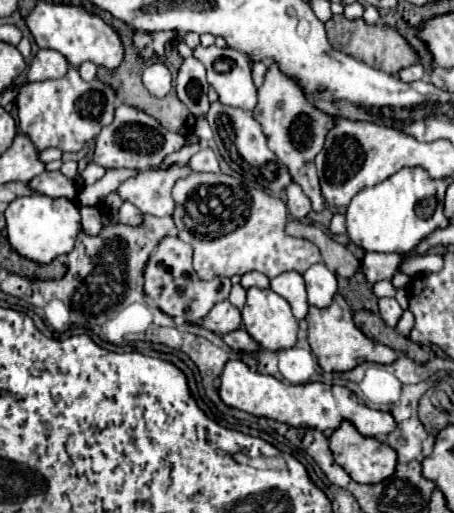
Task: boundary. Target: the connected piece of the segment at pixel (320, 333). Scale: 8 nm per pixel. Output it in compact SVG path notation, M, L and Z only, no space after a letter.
M336 294L332 304L328 308L316 308L310 306L310 312L306 316L308 322L308 342L318 358L318 364L324 372L346 372L362 362L376 362L376 364L392 364L396 360L396 352L384 344L376 344L374 340L366 338L360 328L352 320L352 308L346 304L346 300Z

